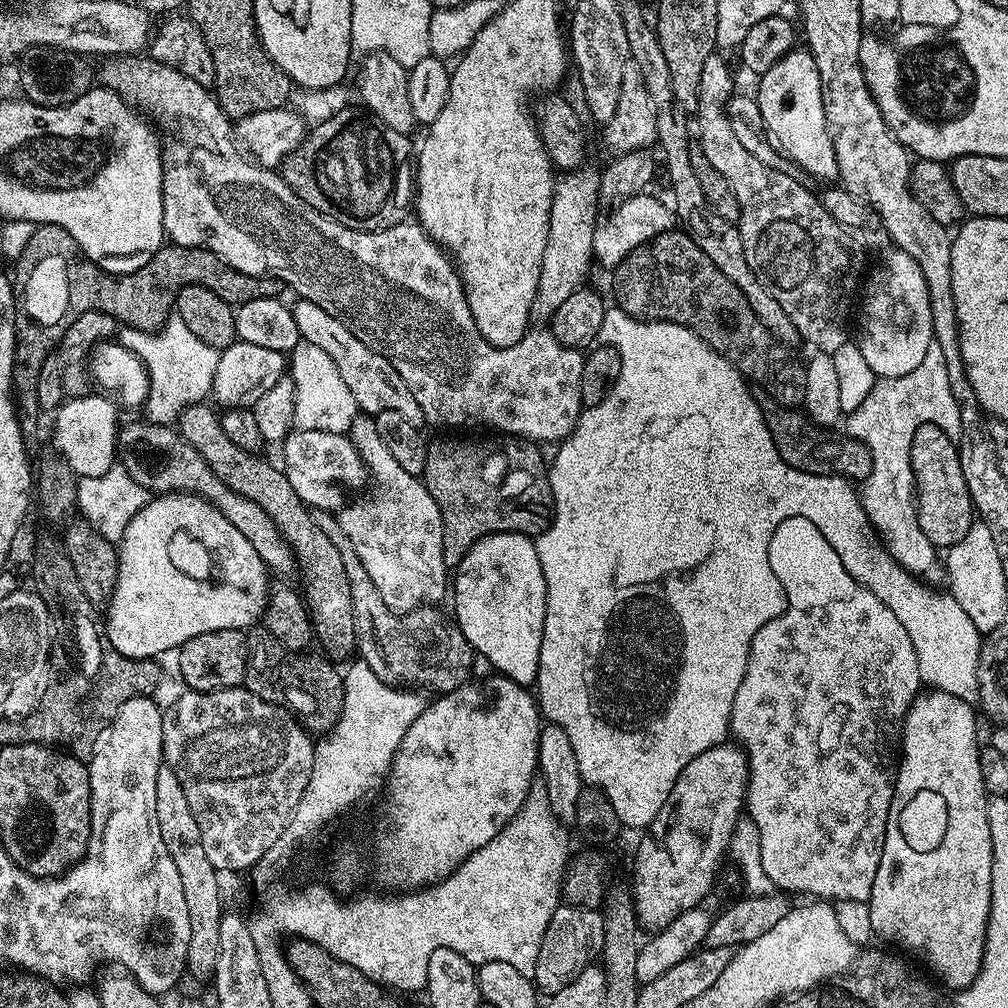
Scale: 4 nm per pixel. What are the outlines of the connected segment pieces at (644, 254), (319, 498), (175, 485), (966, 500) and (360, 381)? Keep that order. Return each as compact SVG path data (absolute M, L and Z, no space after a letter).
M673 230L647 240L634 249L621 264L615 265L614 272L616 277L612 280L612 288L616 291L617 302L620 303L617 304L619 311L630 314L636 320L665 320L668 324L686 326L714 351L726 357L759 391L770 394L770 398L774 398L785 408L803 405L806 394L805 365L801 362L799 364L788 353L791 351L779 340L775 340L770 330L762 326L762 322L758 322L742 290L738 290L738 286L734 286L734 282L730 282L730 278L726 278L726 274L722 274L722 270L718 270L718 266L714 266L710 258L706 258L706 254L702 254L702 250L689 238L687 232Z
M296 428L282 441L282 448L282 467L286 478L290 478L294 494L298 494L298 498L302 498L302 502L307 504L309 509L339 513L340 509L349 503L348 492L362 487L369 479L368 469L365 468L358 448L345 434Z
M128 424L119 429L116 438L119 467L128 471L129 478L135 484L142 486L150 494L167 494L170 492L187 492L194 496L201 496L207 504L214 507L246 537L246 542L258 550L258 558L271 570L271 573L281 581L288 582L300 571L300 563L296 561L294 550L290 542L286 542L284 535L274 526L270 514L258 506L258 502L250 502L250 498L242 498L242 494L234 494L210 466L206 466L206 458L182 438L175 427L166 424Z
M923 424L914 430L914 442L910 446L910 462L914 470L916 483L916 509L918 510L918 526L930 538L930 542L938 550L953 548L966 534L974 528L974 509L970 490L966 486L966 478L962 478L962 462L958 458L957 441L951 438L938 426Z
M297 299L295 303L291 305L291 310L294 322L298 324L301 341L322 346L322 350L330 354L334 366L338 366L338 374L342 374L346 386L350 386L350 394L354 394L354 402L361 413L375 414L382 410L394 410L410 421L416 422L421 419L420 407L418 402L414 402L414 394L410 394L406 382L402 382L398 370L394 370L394 366L385 356L370 350L366 342L354 338L347 326L338 322L334 314L326 314L322 306L301 299Z

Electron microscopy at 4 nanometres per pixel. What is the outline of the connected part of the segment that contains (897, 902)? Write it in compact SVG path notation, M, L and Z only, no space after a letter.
M935 690L921 691L904 719L904 730L900 741L900 754L896 769L896 785L890 802L890 814L886 822L886 838L882 846L882 858L878 862L878 874L874 874L874 890L866 901L870 910L870 926L877 937L888 944L897 944L908 952L913 952L942 983L948 988L963 990L969 988L978 978L982 966L982 954L986 942L986 926L990 918L990 874L992 873L992 839L990 838L990 818L986 818L990 799L980 773L981 741L972 740L976 736L976 712L969 701L954 698L952 694Z

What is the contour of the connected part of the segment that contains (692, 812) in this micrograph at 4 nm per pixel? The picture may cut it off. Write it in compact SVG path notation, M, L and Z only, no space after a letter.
M725 742L698 754L694 762L689 762L686 770L678 774L670 798L658 810L654 822L648 825L640 845L636 848L636 861L632 864L632 889L630 895L636 905L637 921L645 929L659 930L670 926L678 914L686 910L701 907L704 899L712 892L716 884L716 875L720 872L720 863L729 855L732 847L732 835L736 829L748 799L748 756L743 748L732 742Z

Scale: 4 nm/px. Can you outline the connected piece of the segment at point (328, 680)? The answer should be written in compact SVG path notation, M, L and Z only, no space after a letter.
M262 626L253 627L247 633L247 637L248 669L246 670L243 687L266 702L277 704L279 708L288 709L308 729L309 733L317 734L316 732L320 732L319 734L327 734L331 732L339 721L342 706L344 705L344 677L341 669L336 669L339 667L331 659L325 658L323 655L320 655L320 657L312 656L313 654L286 651L282 646L282 642L278 642L278 638L274 638Z

